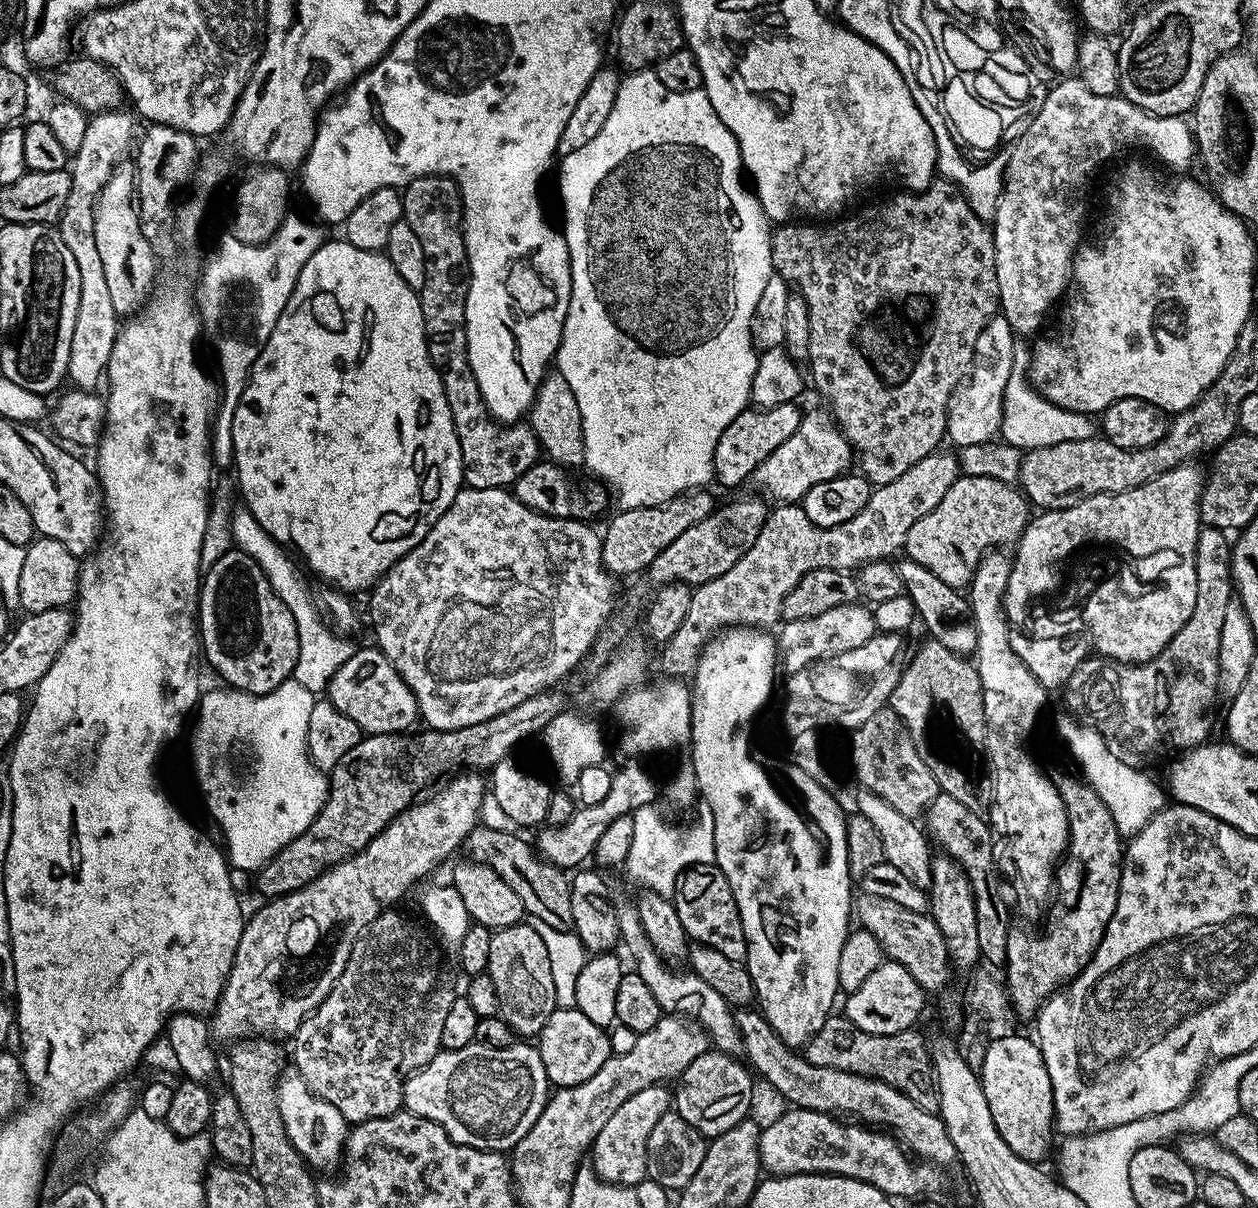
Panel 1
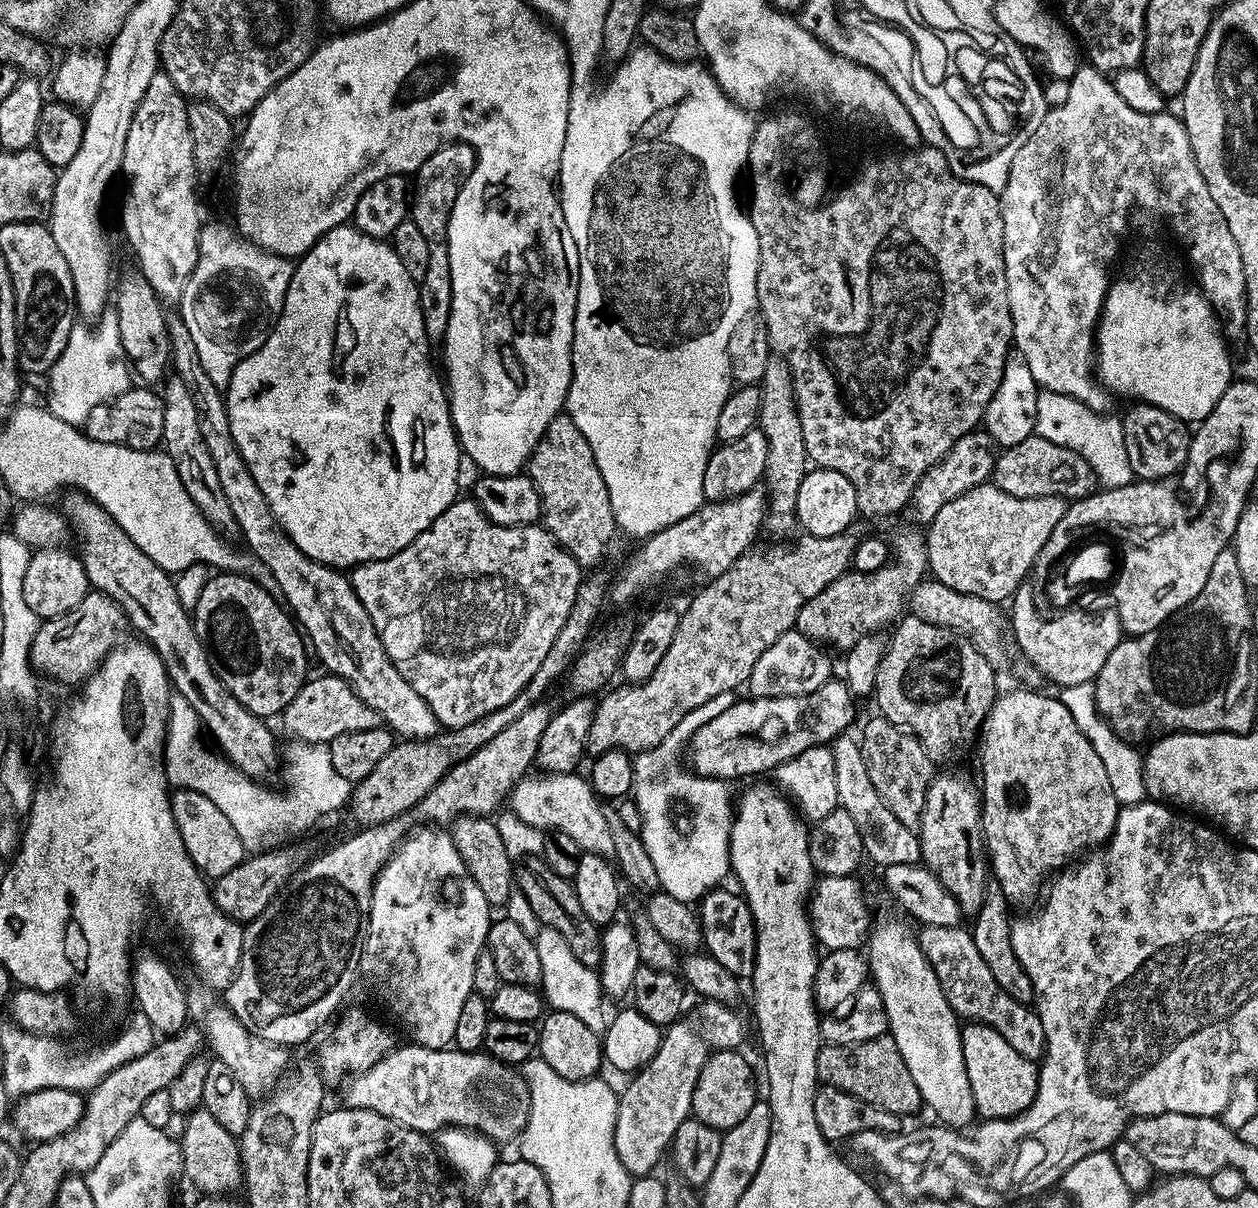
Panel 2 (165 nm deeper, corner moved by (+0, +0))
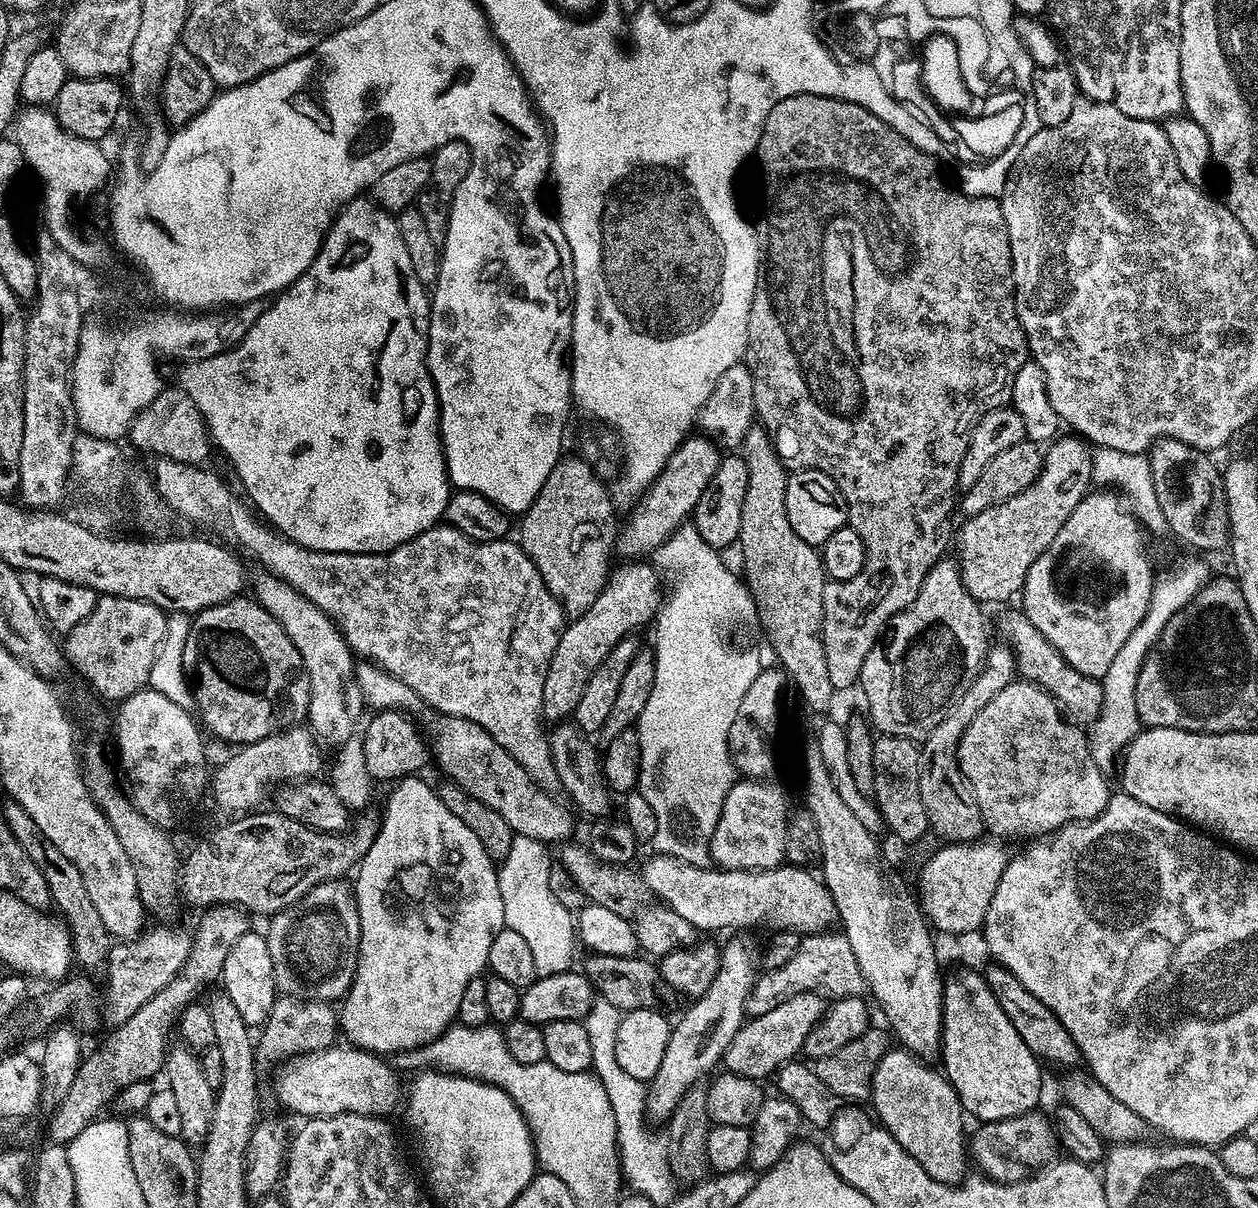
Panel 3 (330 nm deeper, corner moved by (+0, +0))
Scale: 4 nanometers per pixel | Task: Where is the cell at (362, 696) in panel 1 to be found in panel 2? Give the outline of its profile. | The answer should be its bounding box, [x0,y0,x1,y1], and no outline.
[282,674,382,744]

